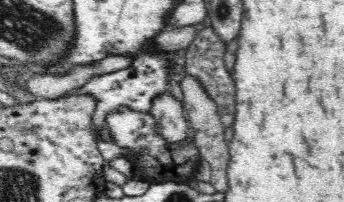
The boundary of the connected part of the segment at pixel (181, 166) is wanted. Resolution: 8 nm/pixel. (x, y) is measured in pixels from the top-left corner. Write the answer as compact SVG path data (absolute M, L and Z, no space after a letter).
M122 105L110 111L106 115L105 121L114 144L130 150L126 157L133 163L133 177L138 176L150 183L168 182L168 180L186 183L194 178L196 164L201 160L198 147L194 142L186 143L186 140L173 143L166 141L156 131L156 119L154 119L152 112L138 112Z

